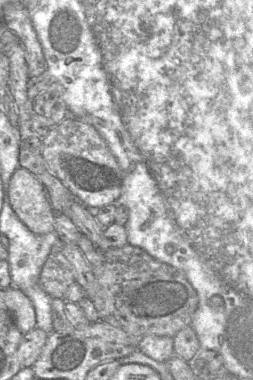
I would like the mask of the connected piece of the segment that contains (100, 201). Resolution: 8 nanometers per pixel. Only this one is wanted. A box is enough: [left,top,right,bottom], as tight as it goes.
[42,116,123,208]

